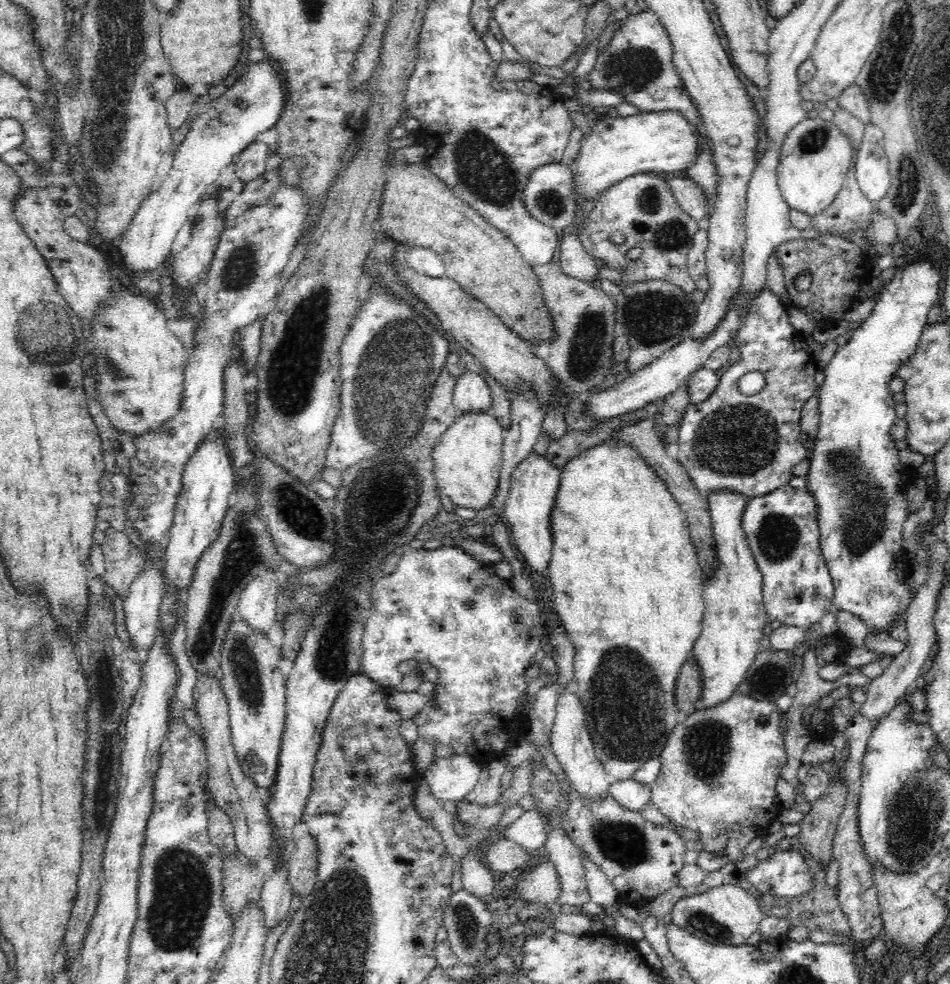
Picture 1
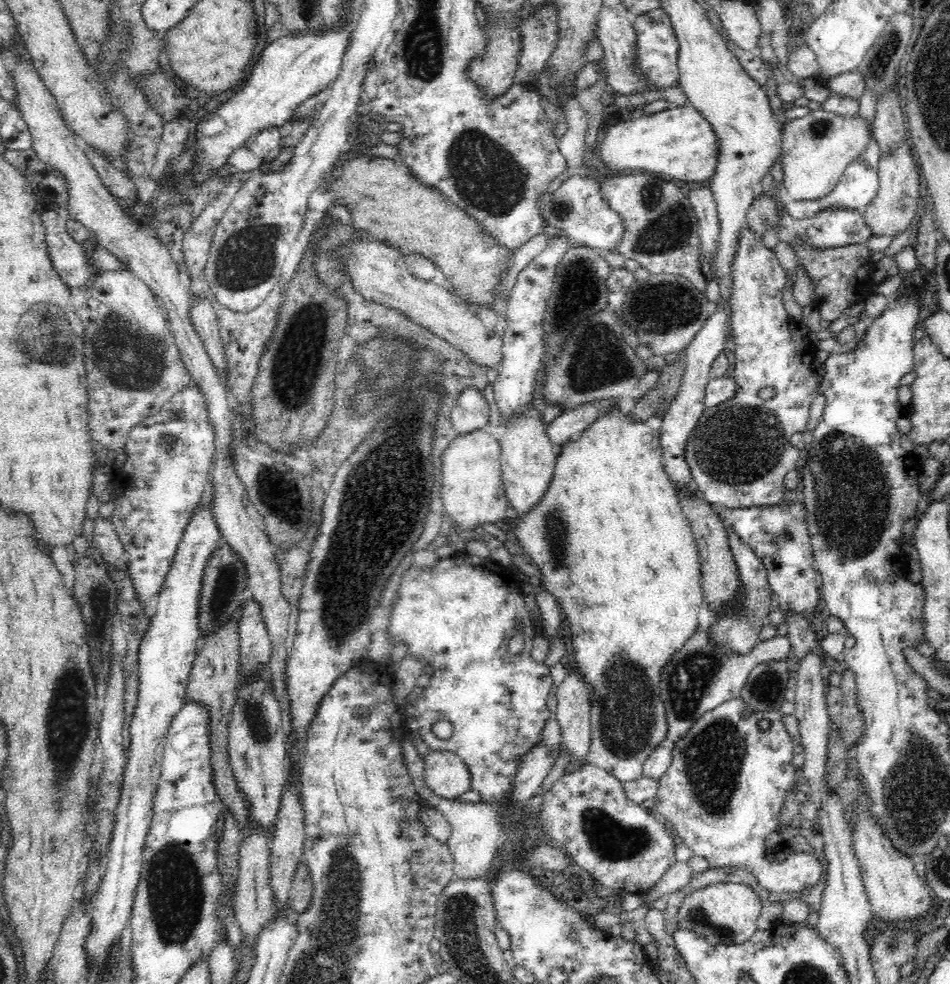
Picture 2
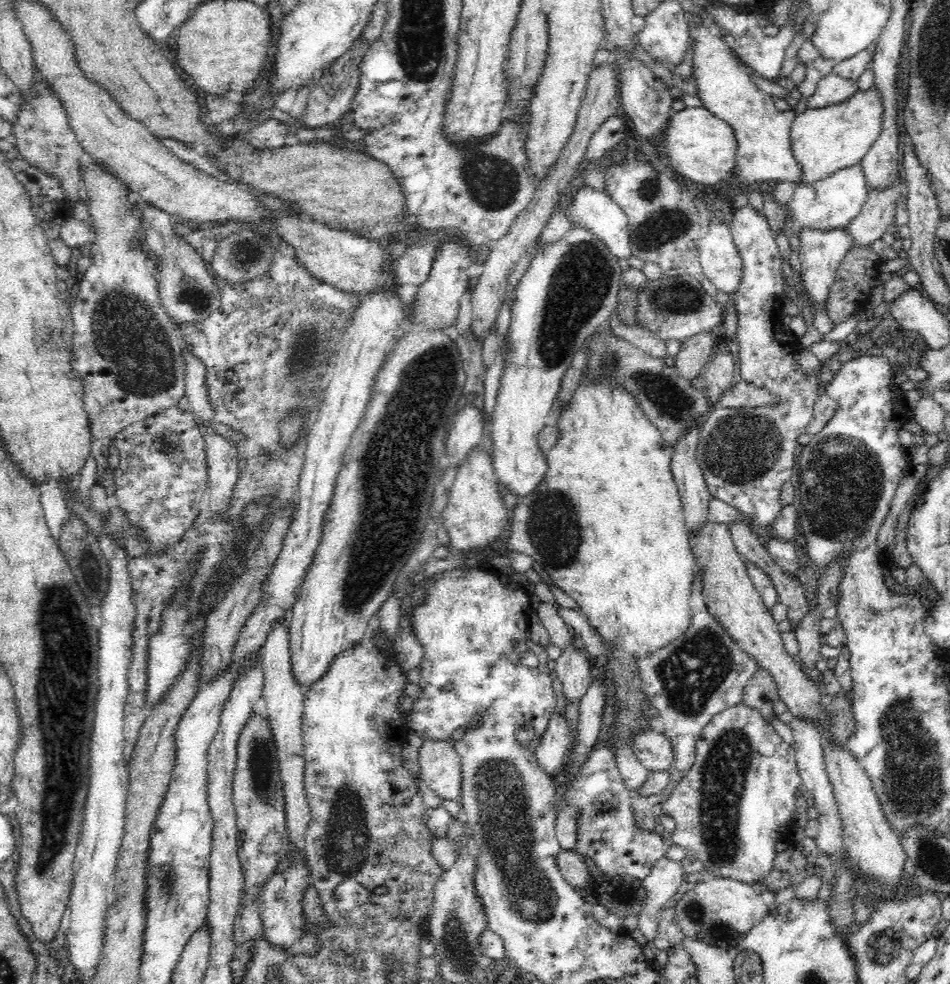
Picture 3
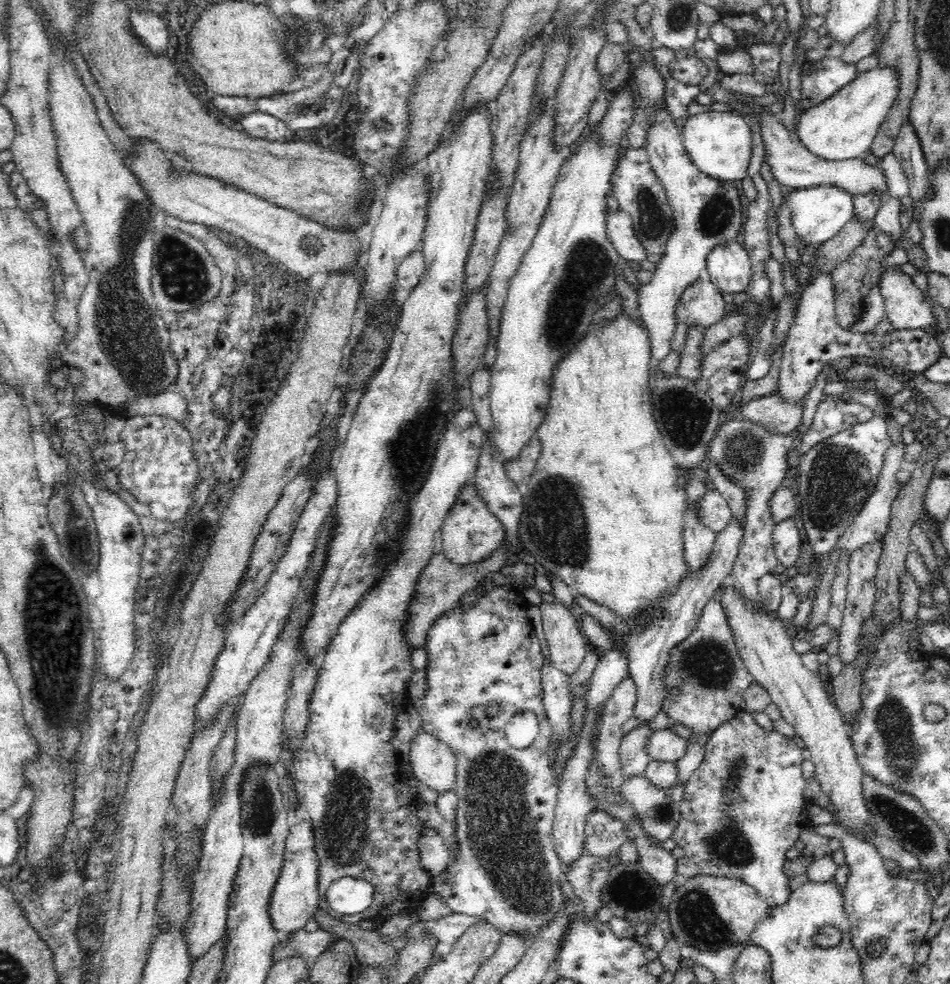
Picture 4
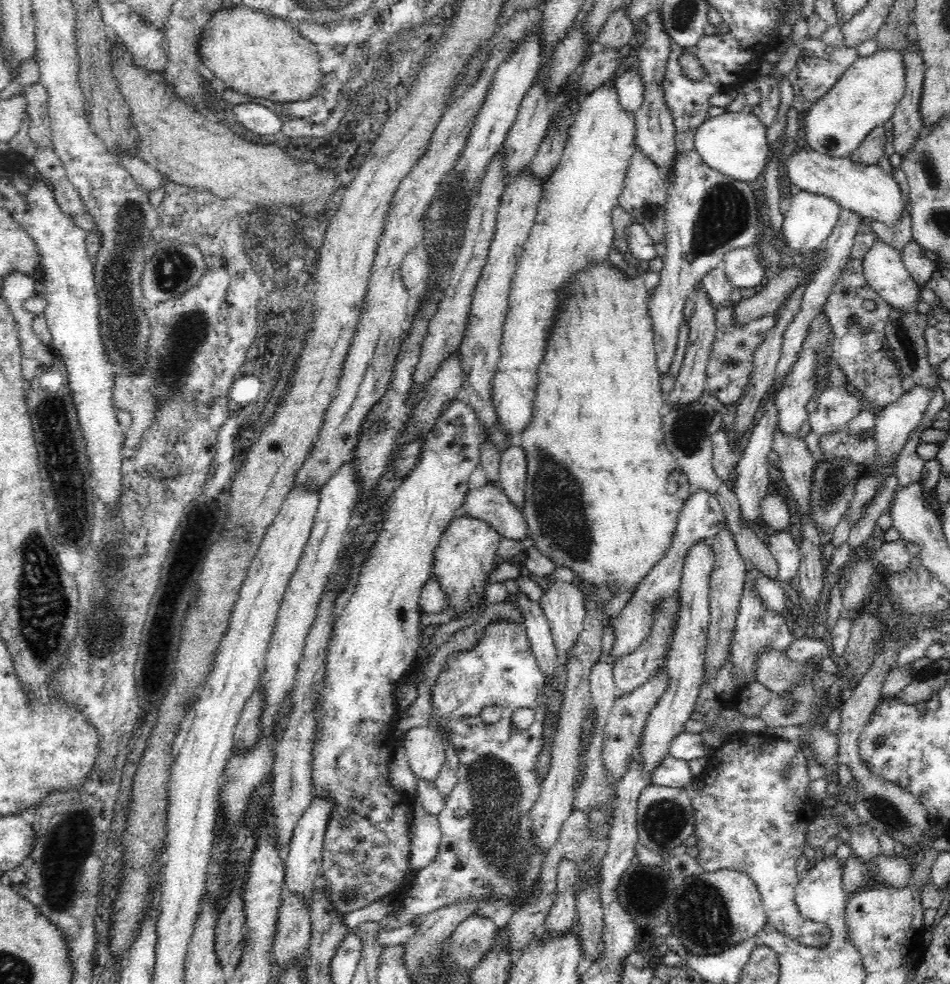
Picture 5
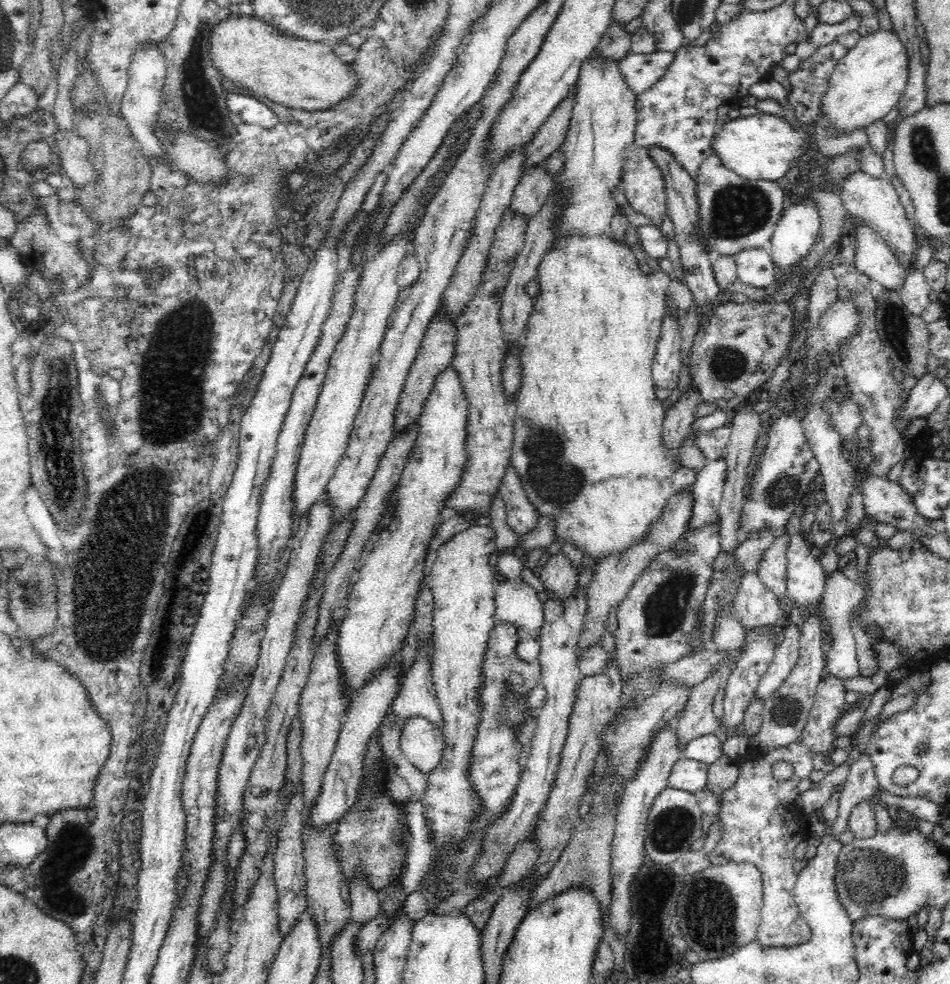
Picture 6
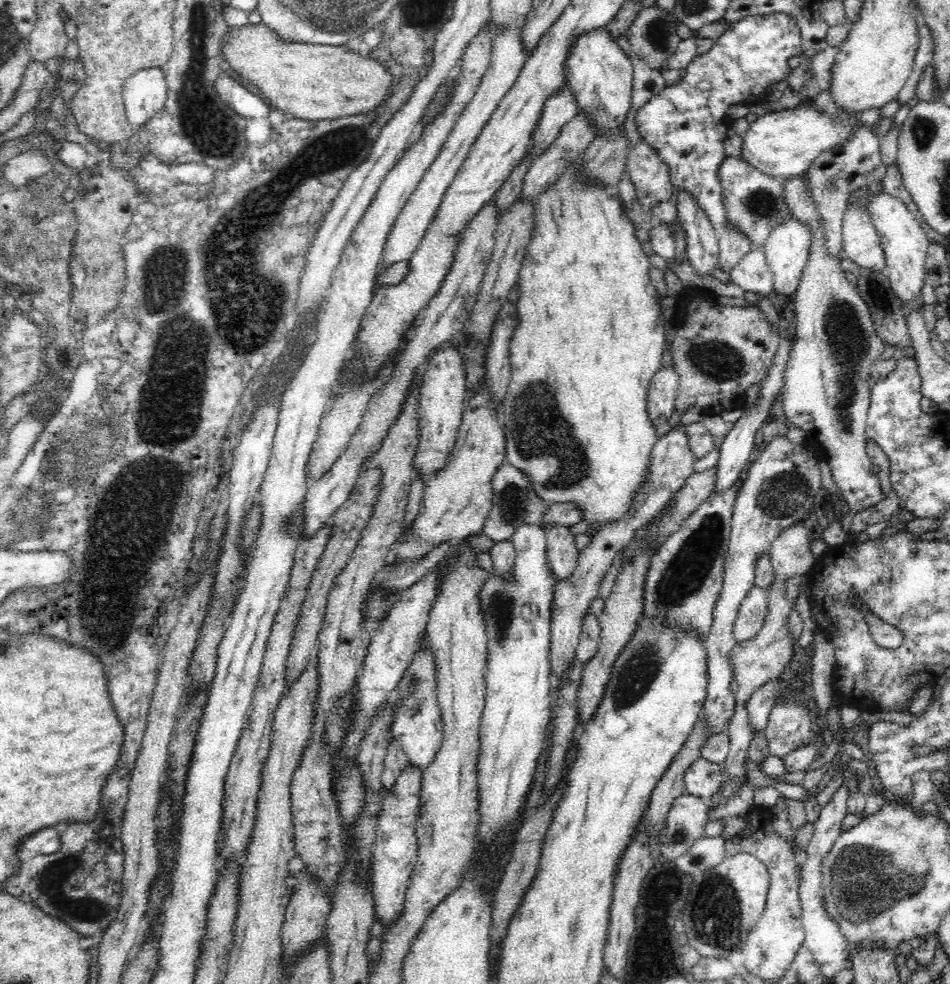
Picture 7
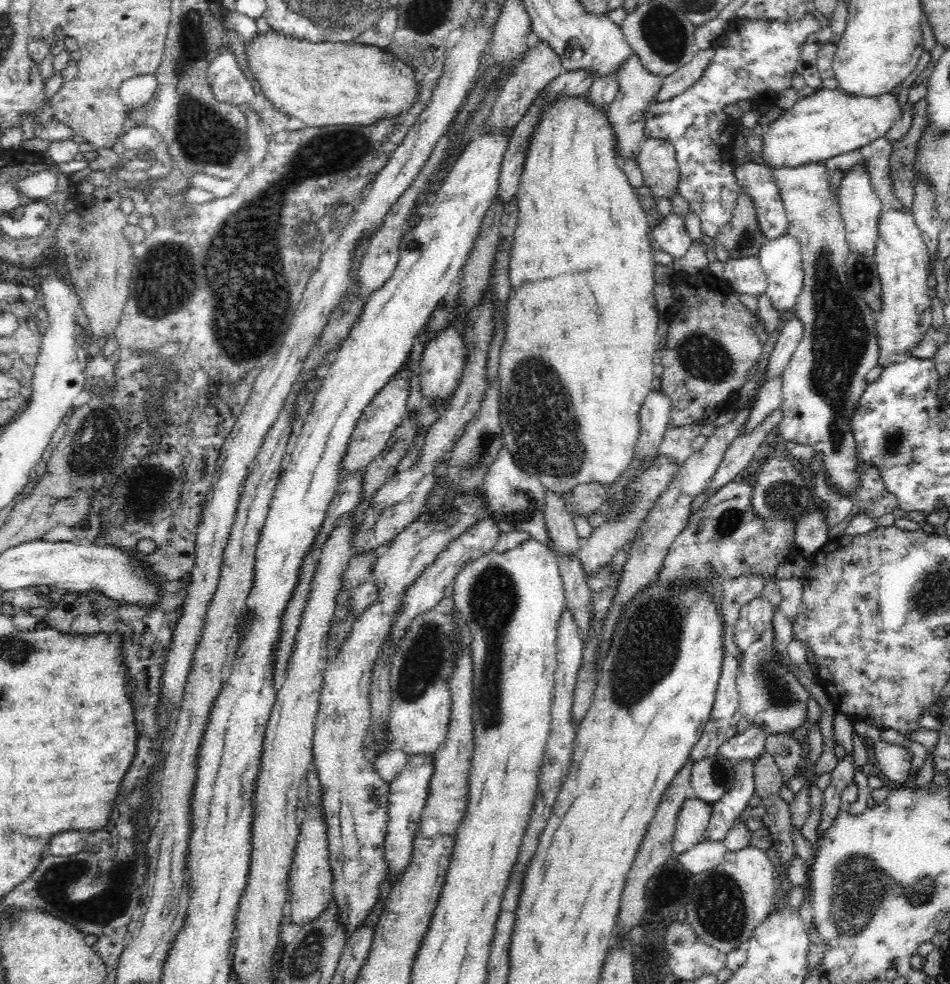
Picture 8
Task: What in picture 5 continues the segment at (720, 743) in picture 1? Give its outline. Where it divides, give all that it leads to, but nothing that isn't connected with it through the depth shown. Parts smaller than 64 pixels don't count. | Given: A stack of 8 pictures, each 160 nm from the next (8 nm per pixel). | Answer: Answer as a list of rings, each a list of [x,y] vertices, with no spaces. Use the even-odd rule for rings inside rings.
[[[739,730],[727,735],[722,745],[713,750],[706,759],[706,770],[696,778],[704,782],[704,788],[691,793],[692,809],[696,817],[693,835],[698,838],[695,846],[700,849],[696,861],[706,872],[724,868],[744,872],[757,884],[769,926],[804,946],[822,948],[830,940],[828,926],[804,919],[795,903],[795,890],[800,882],[796,874],[796,862],[806,846],[807,825],[817,818],[816,805],[808,797],[811,782],[808,777],[809,768],[794,763],[798,748],[792,741],[779,738],[774,733],[761,735]]]

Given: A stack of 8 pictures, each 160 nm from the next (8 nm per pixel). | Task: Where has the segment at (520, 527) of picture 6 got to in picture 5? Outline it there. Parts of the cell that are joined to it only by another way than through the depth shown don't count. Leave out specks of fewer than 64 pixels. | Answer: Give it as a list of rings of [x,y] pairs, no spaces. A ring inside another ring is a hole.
[[[515,443],[510,445],[502,454],[499,466],[499,483],[508,500],[520,510],[525,501],[526,486],[526,451]]]

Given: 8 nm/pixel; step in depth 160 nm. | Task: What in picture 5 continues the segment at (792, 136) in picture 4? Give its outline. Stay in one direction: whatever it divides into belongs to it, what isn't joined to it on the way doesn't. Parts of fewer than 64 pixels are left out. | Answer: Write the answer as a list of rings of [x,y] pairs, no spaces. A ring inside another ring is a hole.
[[[794,149],[786,160],[785,170],[794,190],[806,190],[835,200],[843,209],[857,215],[870,217],[882,222],[884,226],[897,224],[904,202],[900,186],[894,177],[880,165],[863,165],[850,157],[836,157],[820,154],[814,149]]]

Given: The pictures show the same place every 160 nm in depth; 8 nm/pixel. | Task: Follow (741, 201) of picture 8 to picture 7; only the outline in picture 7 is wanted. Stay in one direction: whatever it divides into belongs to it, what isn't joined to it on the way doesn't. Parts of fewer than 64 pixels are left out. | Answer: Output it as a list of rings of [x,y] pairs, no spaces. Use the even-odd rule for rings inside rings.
[[[731,222],[725,224],[717,234],[717,245],[719,248],[719,267],[724,272],[730,272],[753,248],[748,238]]]

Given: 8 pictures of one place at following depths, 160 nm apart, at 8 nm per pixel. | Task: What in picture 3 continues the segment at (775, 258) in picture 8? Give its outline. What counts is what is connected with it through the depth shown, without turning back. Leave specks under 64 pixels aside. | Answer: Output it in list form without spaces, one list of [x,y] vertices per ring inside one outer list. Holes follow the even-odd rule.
[[[858,163],[837,170],[822,180],[816,180],[814,184],[798,184],[789,207],[798,226],[827,231],[848,226],[848,223],[860,214],[869,192],[862,163]]]

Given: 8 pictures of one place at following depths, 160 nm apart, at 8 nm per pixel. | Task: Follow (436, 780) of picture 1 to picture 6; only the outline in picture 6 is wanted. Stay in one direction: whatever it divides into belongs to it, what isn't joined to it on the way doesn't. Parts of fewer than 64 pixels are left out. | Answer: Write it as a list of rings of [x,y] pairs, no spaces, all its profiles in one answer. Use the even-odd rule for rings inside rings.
[[[410,717],[400,734],[400,748],[406,758],[421,772],[432,772],[440,764],[444,750],[442,729],[427,718]]]

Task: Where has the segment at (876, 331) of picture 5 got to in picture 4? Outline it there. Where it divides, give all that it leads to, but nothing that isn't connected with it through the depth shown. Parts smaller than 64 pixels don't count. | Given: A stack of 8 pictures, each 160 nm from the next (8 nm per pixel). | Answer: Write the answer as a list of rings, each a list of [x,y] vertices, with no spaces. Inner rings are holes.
[[[875,227],[868,232],[864,242],[852,250],[848,260],[844,260],[842,264],[831,270],[832,283],[834,283],[836,292],[836,323],[841,328],[848,329],[855,323],[861,322],[860,319],[865,306],[864,299],[868,296],[870,290],[878,287],[882,262],[894,249],[894,237]]]

